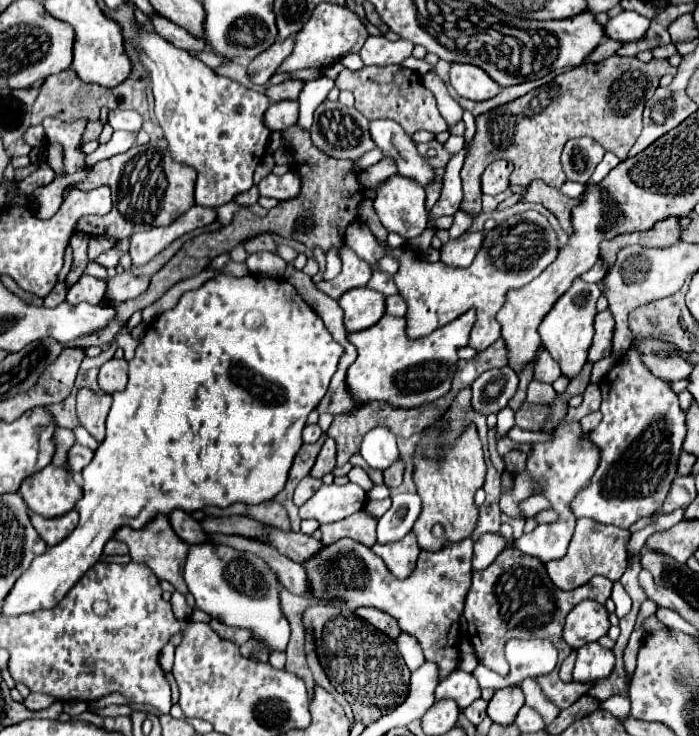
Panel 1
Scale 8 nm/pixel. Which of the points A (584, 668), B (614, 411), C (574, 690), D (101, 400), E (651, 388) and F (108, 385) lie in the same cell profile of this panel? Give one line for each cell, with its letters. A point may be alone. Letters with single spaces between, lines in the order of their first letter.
A
B E
C
D
F

